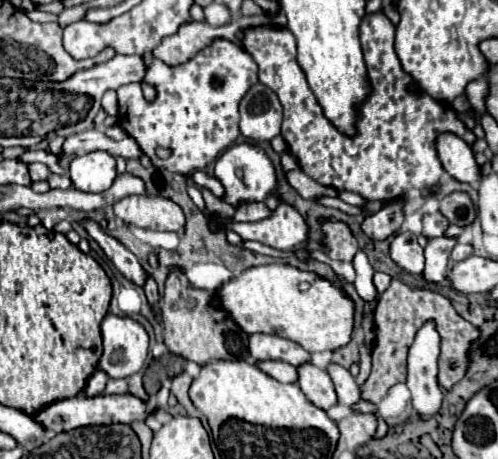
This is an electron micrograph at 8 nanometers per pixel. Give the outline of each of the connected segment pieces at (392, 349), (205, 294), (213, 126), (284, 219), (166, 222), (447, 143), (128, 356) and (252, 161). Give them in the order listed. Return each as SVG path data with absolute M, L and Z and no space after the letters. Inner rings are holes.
M391 280L391 286L383 292L375 306L375 326L377 326L377 338L375 348L371 352L373 356L373 368L367 382L361 386L361 396L373 404L377 404L387 390L397 384L405 382L405 370L407 370L407 350L413 342L415 332L427 322L435 320L439 334L441 334L441 356L439 356L439 384L449 390L455 382L459 382L465 376L465 370L469 366L469 346L473 338L477 338L477 328L469 322L465 322L449 302L449 298L441 296L433 290L421 290L421 288L409 288L401 280Z
M171 266L165 280L165 294L161 304L163 314L163 338L169 352L179 354L197 364L213 360L247 360L249 336L227 316L221 308L219 290L201 290L191 286L181 266Z
M225 38L213 40L209 48L179 66L167 66L151 52L143 54L143 62L147 66L143 82L117 88L119 126L137 140L153 166L163 166L169 172L179 174L203 170L239 136L239 102L247 90L257 84L257 62L247 50ZM145 82L157 88L155 102L147 102L143 98L141 84ZM157 146L169 148L171 156L167 160L157 158Z
M287 202L279 204L279 208L265 220L255 222L255 226L245 224L233 224L233 230L243 240L257 240L271 248L279 250L297 250L299 256L305 256L303 244L307 240L307 226L301 214Z
M125 196L113 204L115 216L123 222L149 230L173 230L179 232L185 224L183 210L163 196Z
M441 134L441 138L437 138L437 152L441 154L445 172L455 180L467 184L481 180L481 166L475 162L473 150L455 134Z
M107 314L101 324L103 356L99 368L111 378L127 378L141 370L149 352L147 330L129 316Z
M233 144L229 146L215 162L215 178L219 178L225 186L225 202L237 206L243 200L259 200L263 202L277 184L277 176L275 176L275 168L271 164L271 160L267 158L267 154L263 152L263 148L259 148L257 144Z

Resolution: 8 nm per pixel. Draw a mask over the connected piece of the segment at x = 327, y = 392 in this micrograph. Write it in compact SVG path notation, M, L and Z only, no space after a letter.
M303 362L297 366L297 384L303 390L303 394L319 408L327 410L337 402L337 394L333 390L333 382L329 374L321 368L317 368L311 362Z

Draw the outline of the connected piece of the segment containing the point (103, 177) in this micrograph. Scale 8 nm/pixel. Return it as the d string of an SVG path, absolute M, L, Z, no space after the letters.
M103 150L77 156L69 166L69 176L77 190L103 192L113 184L117 176L115 158Z

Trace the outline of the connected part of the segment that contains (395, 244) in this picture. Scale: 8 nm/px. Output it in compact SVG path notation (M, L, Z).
M401 232L391 240L391 258L397 266L405 268L411 274L423 274L425 270L425 254L417 242L417 236L411 232Z

